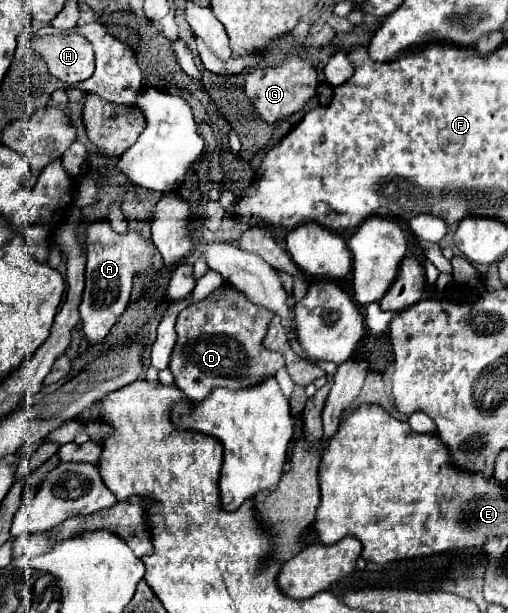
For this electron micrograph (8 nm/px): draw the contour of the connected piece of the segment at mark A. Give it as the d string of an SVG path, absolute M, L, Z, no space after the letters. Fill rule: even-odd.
M94 222L88 226L86 254L86 288L80 304L80 318L88 342L100 344L130 302L134 272L146 272L152 266L154 244L136 230L118 234L112 230L110 222Z

